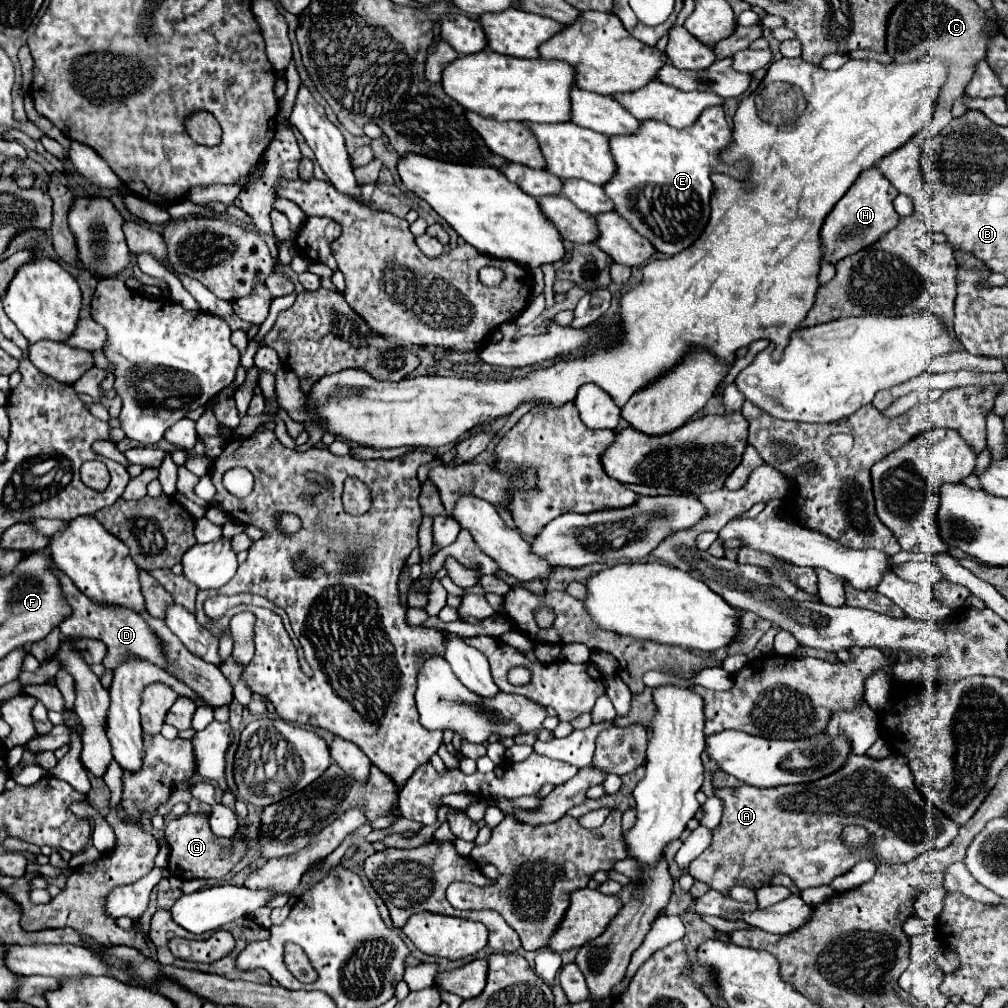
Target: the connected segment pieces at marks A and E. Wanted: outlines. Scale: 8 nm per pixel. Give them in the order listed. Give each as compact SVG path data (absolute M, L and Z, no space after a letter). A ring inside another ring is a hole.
M852 754L844 768L816 782L774 788L756 788L742 784L733 789L720 788L718 795L724 802L722 820L718 828L712 830L710 846L690 862L690 874L692 878L706 882L710 888L722 894L728 894L728 888L736 884L758 890L776 872L788 874L800 890L830 884L836 876L848 872L858 860L864 860L868 856L864 850L846 848L846 844L840 840L840 832L848 824L860 824L870 832L874 838L874 852L878 852L880 860L886 864L904 864L918 854L932 850L934 846L946 848L958 834L958 826L940 810L936 812L934 832L934 806L930 806L928 800L920 796L920 790L914 786L914 776L908 770L904 756L900 754L890 754L882 760Z
M720 106L704 110L694 126L684 130L654 120L640 122L636 134L610 138L616 174L604 186L604 192L616 204L616 212L626 218L636 232L652 240L652 246L660 254L674 256L692 246L708 224L710 198L714 194L710 174L720 172L736 180L750 176L750 164L746 160L728 164L720 158L728 144L732 144L732 130Z

